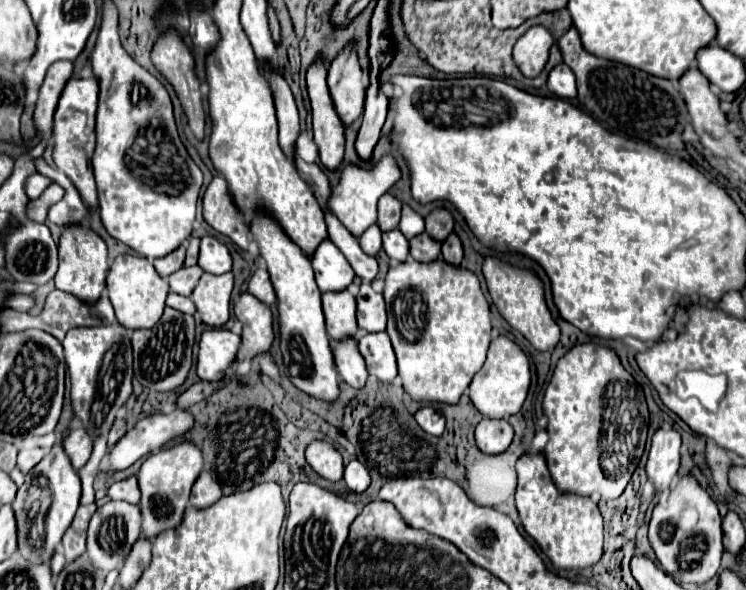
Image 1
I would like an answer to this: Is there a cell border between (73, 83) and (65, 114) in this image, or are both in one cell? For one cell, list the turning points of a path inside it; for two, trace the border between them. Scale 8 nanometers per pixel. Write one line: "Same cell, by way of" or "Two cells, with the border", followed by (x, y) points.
Same cell, by way of (63, 112)

